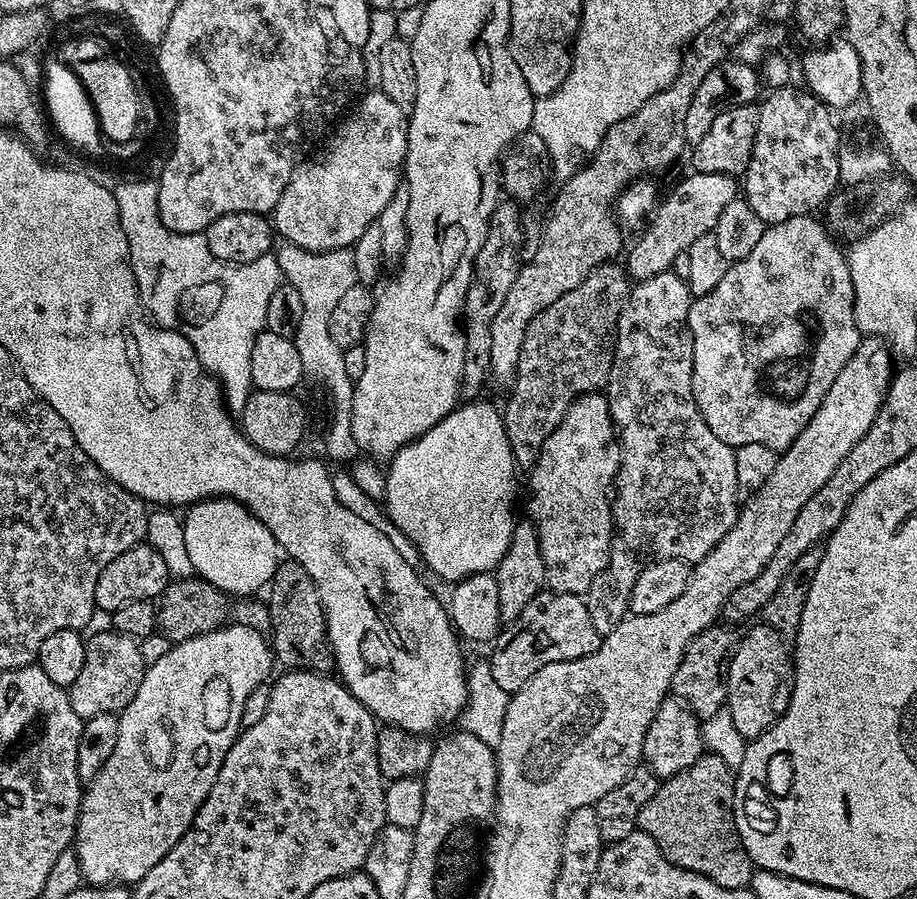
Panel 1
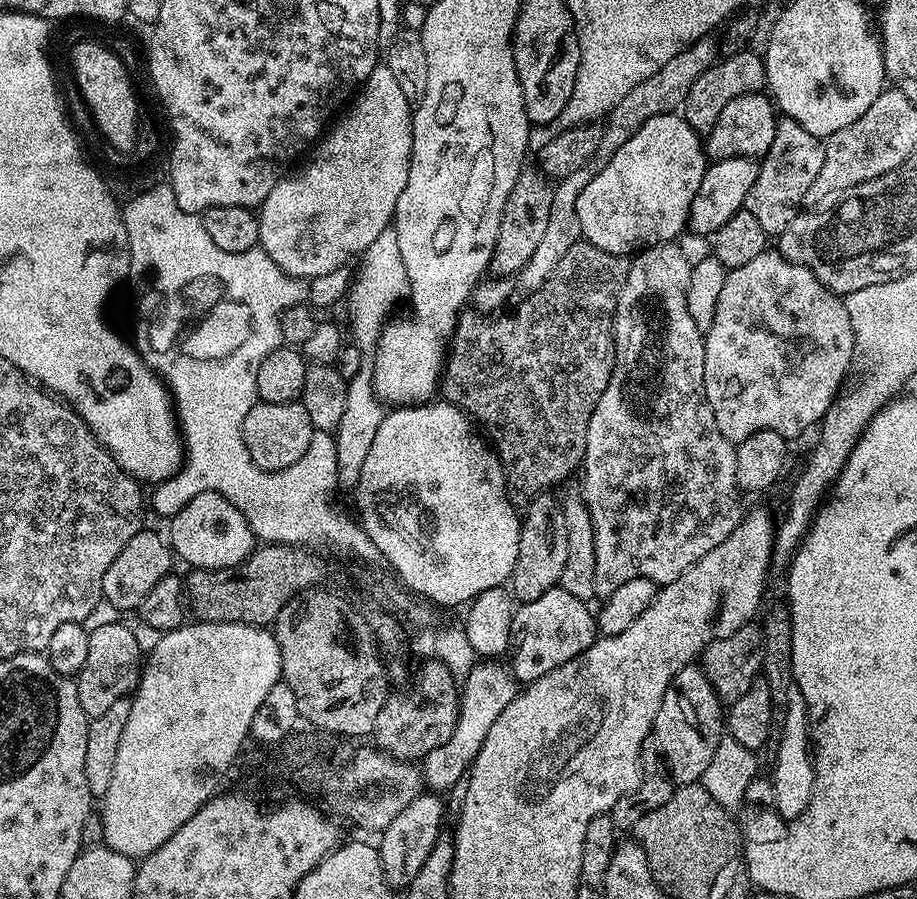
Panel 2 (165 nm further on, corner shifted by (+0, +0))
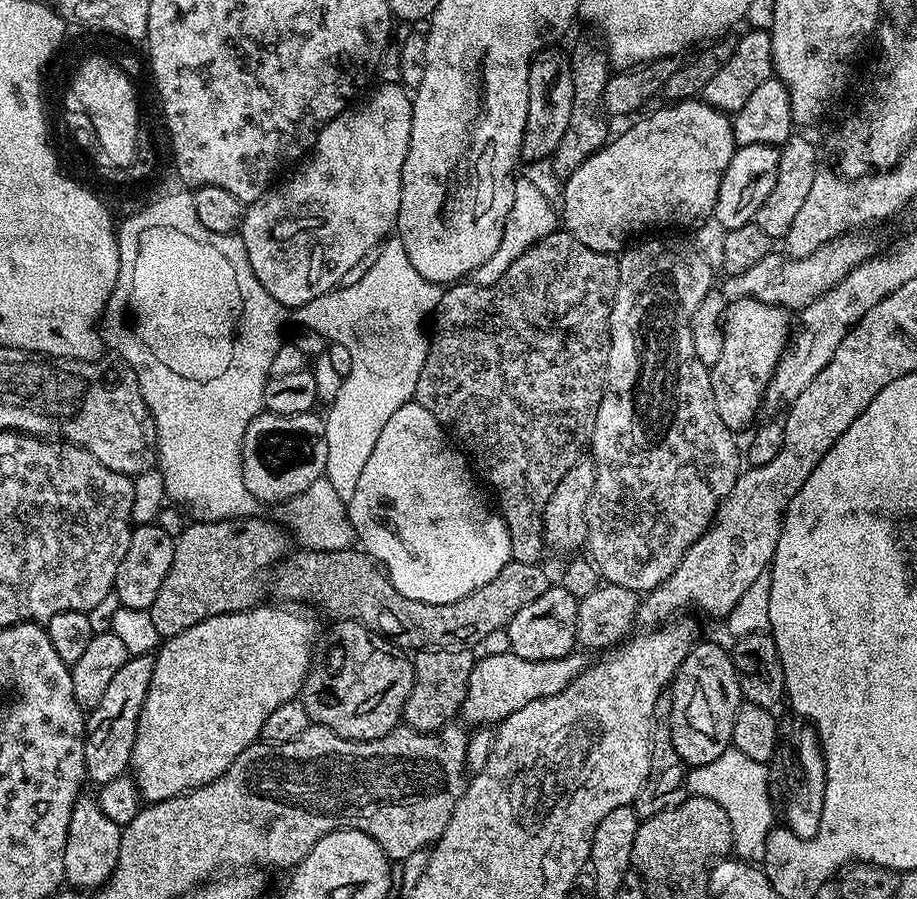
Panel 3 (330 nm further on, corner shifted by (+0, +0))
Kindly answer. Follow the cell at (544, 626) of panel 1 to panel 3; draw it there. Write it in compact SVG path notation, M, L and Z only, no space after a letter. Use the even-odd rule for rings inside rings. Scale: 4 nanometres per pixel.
M550 586L546 594L534 598L530 606L522 606L514 618L510 618L507 634L510 638L510 651L518 658L527 660L553 660L573 655L577 647L576 619L578 618L578 601L574 594L565 588Z

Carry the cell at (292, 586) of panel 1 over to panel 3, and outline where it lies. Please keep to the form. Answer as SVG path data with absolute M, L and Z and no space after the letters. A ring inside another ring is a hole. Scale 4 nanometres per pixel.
M337 619L336 624L328 633L323 633L322 643L315 649L314 663L308 673L308 678L305 680L302 687L300 687L299 699L303 700L306 706L306 714L312 724L321 724L324 728L329 728L334 734L338 734L347 740L377 740L382 738L387 732L392 732L401 723L404 715L404 707L406 706L406 698L410 698L410 690L414 686L414 670L412 669L413 657L409 655L403 648L399 648L397 644L387 640L384 636L372 632L366 626L362 626L356 620L342 620Z

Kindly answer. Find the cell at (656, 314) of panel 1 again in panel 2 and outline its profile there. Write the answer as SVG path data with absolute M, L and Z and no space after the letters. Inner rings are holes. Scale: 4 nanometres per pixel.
M679 243L655 244L652 248L645 248L631 257L628 273L626 274L626 286L622 286L622 294L618 298L616 318L614 321L614 363L612 365L612 377L602 394L602 398L598 398L598 406L594 406L594 414L590 414L590 426L586 430L586 450L584 451L584 463L582 465L582 473L584 472L584 493L582 493L582 499L584 505L588 508L588 513L594 526L594 590L596 591L597 597L600 598L614 594L614 590L618 590L618 586L622 586L626 582L631 582L634 578L650 578L657 586L674 582L686 569L694 566L694 562L698 562L698 558L710 554L710 550L714 550L714 546L726 542L726 538L730 538L730 534L739 526L742 519L742 507L740 508L742 493L740 487L736 484L736 444L733 441L727 440L722 434L722 430L718 430L718 422L714 422L714 410L710 410L710 402L706 398L706 386L704 385L704 338L698 330L698 326L694 326L694 318L690 318L690 310L686 310L686 290L690 282L691 269L692 264L686 262L686 257L683 256Z

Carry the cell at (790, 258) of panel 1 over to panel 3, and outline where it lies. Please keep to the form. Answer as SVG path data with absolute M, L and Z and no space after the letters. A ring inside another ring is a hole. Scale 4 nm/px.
M742 298L741 300L733 300L727 305L724 314L724 341L722 342L722 354L718 358L718 362L710 370L712 373L712 389L714 390L714 406L718 406L718 418L722 418L722 422L726 422L726 426L733 430L744 428L756 416L756 411L761 411L764 403L764 391L770 382L770 378L774 374L777 362L780 357L784 355L786 349L790 344L790 336L788 340L788 316L790 316L789 309L780 308L777 304L763 304L760 300L754 298Z

